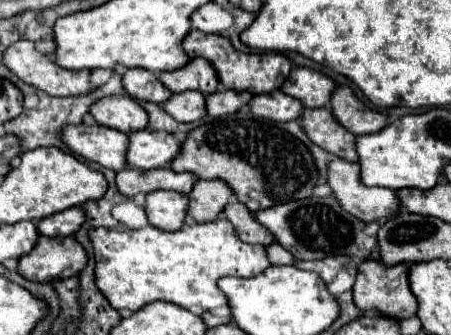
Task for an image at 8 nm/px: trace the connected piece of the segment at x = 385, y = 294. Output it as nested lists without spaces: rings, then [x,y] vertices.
[[[366,259],[360,263],[358,267],[358,275],[356,275],[356,283],[352,287],[354,291],[354,303],[362,309],[362,311],[378,311],[386,317],[396,317],[396,319],[406,319],[406,317],[414,317],[418,311],[418,301],[410,289],[408,283],[408,269],[410,263],[398,263],[392,267],[386,267],[382,261],[378,259]]]

